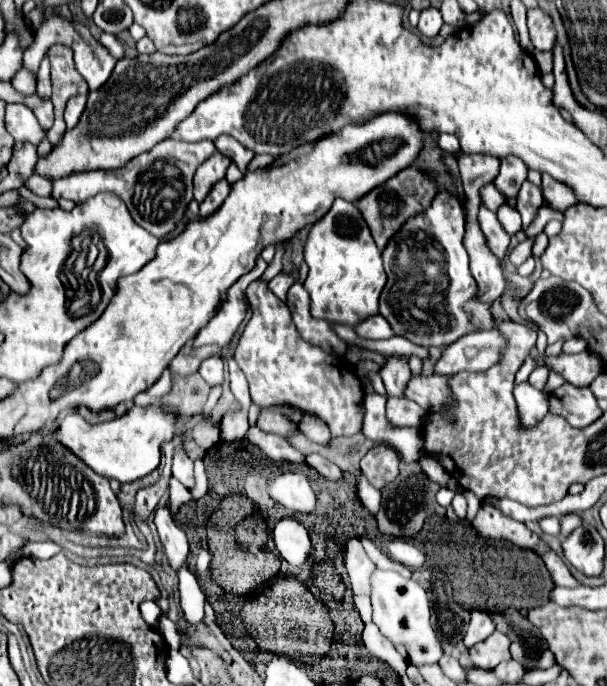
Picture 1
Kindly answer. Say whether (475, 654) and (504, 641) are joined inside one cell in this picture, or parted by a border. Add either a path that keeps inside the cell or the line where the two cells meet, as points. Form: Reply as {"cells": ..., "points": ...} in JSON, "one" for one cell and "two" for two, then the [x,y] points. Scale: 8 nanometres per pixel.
{"cells":"one","points":[[477,658]]}

